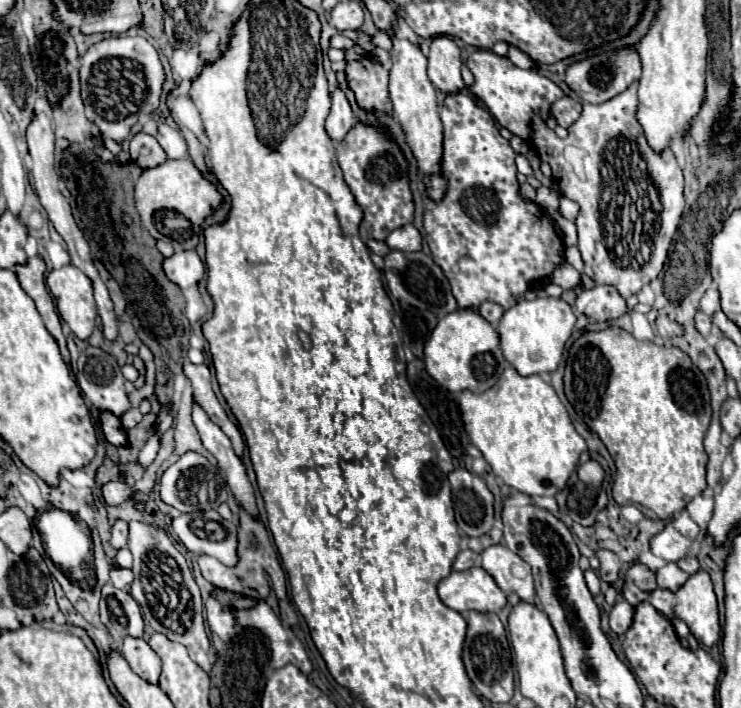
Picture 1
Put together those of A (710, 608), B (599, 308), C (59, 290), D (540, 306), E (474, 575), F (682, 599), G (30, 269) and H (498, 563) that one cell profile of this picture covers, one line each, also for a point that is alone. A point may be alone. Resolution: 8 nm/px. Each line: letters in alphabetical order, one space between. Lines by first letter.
A F
B
C
D
E
G
H

